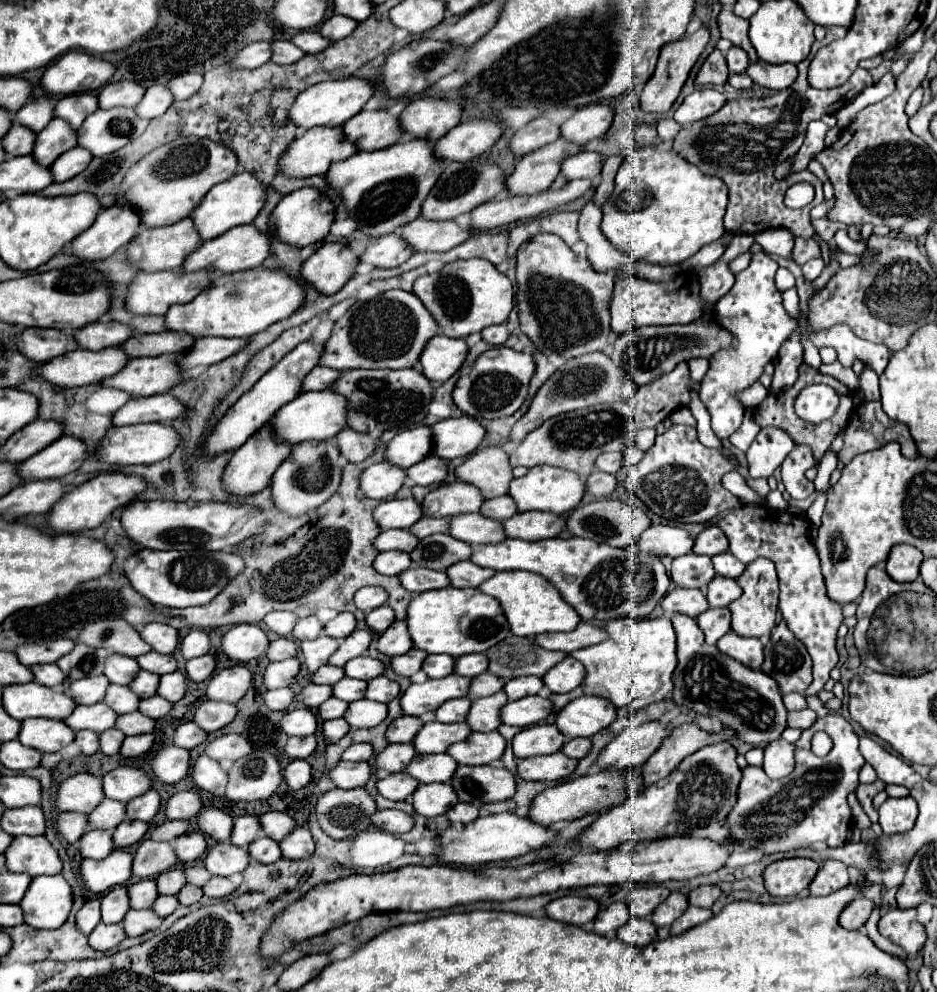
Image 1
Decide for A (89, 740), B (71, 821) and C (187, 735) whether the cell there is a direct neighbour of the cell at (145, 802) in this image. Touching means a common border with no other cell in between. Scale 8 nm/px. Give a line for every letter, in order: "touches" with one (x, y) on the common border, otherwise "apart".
A: apart
B: apart
C: apart

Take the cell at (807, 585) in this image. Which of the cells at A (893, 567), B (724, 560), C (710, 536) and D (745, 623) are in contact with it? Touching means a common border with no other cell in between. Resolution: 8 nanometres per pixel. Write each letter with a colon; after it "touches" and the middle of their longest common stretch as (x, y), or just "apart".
A: apart
B: touches (736, 557)
C: touches (724, 535)
D: touches (777, 579)

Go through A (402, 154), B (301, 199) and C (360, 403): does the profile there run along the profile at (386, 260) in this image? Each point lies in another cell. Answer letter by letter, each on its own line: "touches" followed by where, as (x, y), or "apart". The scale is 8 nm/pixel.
A: touches (385, 235)
B: apart
C: apart

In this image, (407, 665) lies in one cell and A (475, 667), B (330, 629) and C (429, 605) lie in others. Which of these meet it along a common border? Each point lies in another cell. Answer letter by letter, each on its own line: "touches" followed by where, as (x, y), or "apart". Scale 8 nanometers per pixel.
A: apart
B: apart
C: touches (420, 649)

